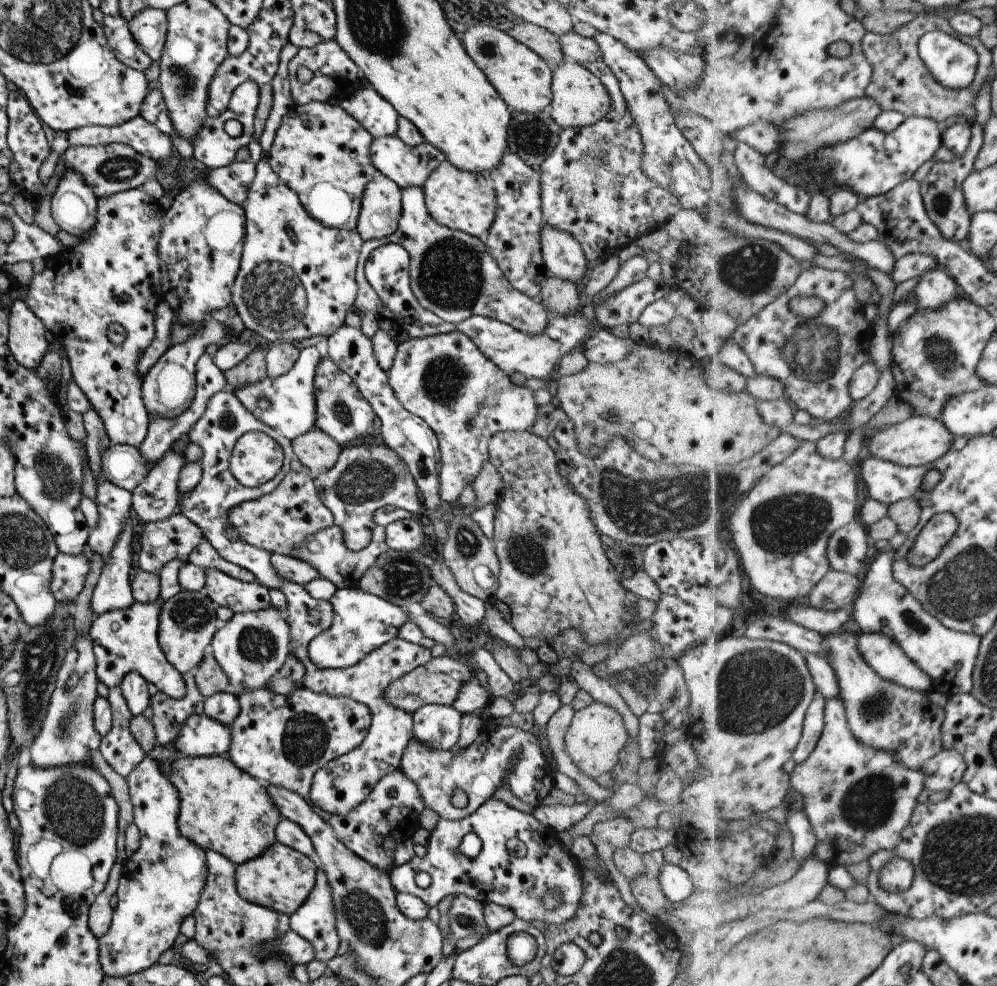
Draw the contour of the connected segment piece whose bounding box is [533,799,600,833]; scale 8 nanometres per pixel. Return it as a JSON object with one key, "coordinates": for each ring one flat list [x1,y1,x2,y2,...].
{"coordinates":[[589,799,583,803,576,803,574,806,544,806,543,804,535,807,533,811,534,818,537,818,543,825,550,827,554,832,570,828,570,825,576,824,580,821,582,814,587,815,597,804,594,799]]}

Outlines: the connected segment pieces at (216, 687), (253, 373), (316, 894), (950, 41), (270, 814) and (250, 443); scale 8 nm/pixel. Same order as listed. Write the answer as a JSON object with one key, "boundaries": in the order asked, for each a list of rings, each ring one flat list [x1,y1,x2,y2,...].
{"boundaries":[[[210,651,206,652,205,658,196,667,195,681,205,698,216,693,226,693,230,690,226,673]],[[263,346,256,347,251,354,246,357,240,364,225,372,228,389,237,389,255,383,267,376,266,349]],[[318,868,313,889,296,912,289,916,290,928,315,948,315,959,328,962,336,956,341,938,336,930,335,908,330,883,326,873]],[[932,31,921,38,921,55,934,73,934,76,948,88,965,89,974,84,981,65,981,56,966,42,962,42,959,34,947,33,946,31]],[[228,756,183,757,172,763,168,780,176,787,180,797,177,818,179,831,204,850,212,849,235,865,260,856,274,841,276,825,282,820,280,811,260,783,247,772,239,769]],[[252,431,236,442,230,457,230,472,244,487,259,487,283,467,283,447,266,433]]]}

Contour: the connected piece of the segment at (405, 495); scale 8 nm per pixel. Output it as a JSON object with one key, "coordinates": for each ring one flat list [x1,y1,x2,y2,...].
{"coordinates":[[382,442,342,447,336,464,313,481,321,501,332,512,335,525,343,530,346,548,358,552,370,544,373,528,377,525,374,513,380,507,392,506,412,513,423,512,423,501,414,477,407,462]]}

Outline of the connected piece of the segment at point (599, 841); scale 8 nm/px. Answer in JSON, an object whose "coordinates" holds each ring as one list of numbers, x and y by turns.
{"coordinates":[[618,816,594,825,590,840,597,854,610,856,612,852,629,846,631,834,635,831,631,819]]}

